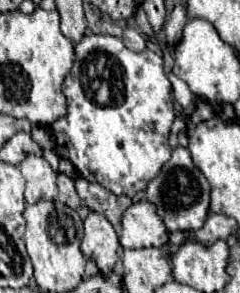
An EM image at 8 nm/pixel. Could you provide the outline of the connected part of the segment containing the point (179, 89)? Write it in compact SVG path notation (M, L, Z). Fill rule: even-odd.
M169 73L169 81L171 81L171 87L173 87L173 97L175 97L175 101L177 101L183 109L189 107L189 103L195 101L193 93L189 91L189 85L187 85L185 81L181 81L179 77L175 77L173 73Z

